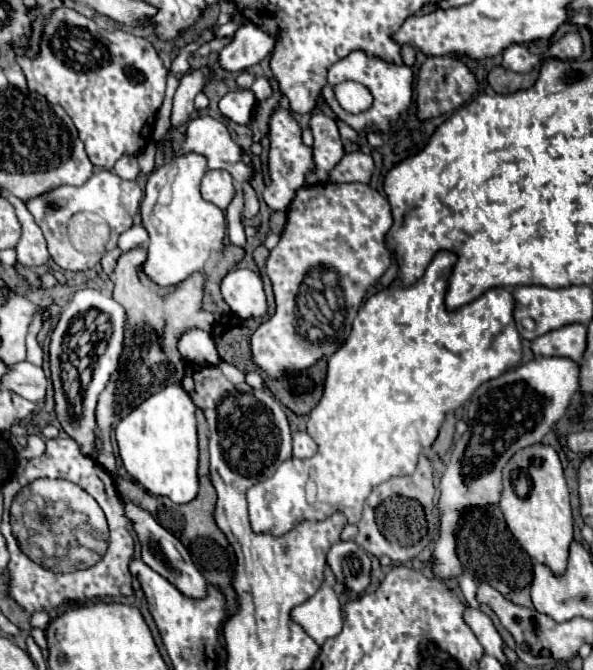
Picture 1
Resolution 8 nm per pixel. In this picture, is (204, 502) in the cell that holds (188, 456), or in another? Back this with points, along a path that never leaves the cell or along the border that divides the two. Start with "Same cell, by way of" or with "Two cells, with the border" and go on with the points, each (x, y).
Two cells, with the border (133, 480), (141, 487), (144, 487), (150, 494), (168, 497), (173, 503), (189, 503), (189, 501), (195, 499), (197, 493), (199, 493), (197, 409)

